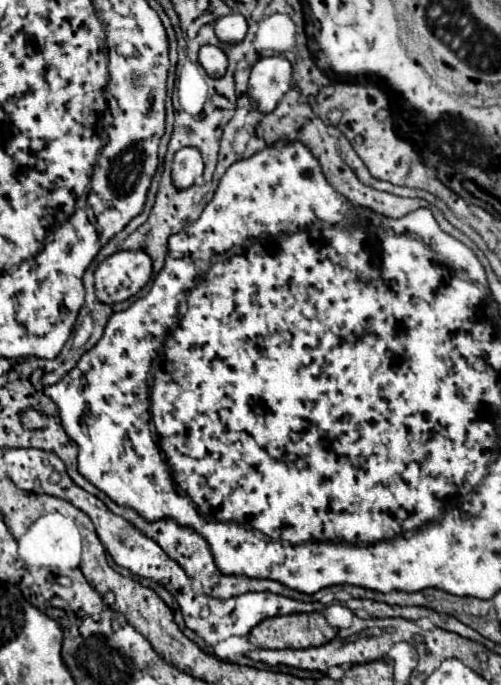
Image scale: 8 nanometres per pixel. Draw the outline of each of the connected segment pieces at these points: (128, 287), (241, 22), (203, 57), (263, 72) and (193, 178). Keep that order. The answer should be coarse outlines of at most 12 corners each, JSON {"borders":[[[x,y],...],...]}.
{"borders":[[[118,251],[94,273],[96,299],[120,303],[152,275],[144,251]],[[240,13],[220,17],[216,37],[224,43],[240,43],[248,23]],[[214,45],[198,51],[198,61],[214,79],[228,67],[224,51]],[[260,57],[248,96],[270,113],[292,87],[286,57]],[[194,147],[174,155],[172,183],[188,189],[202,179],[202,155]]]}

